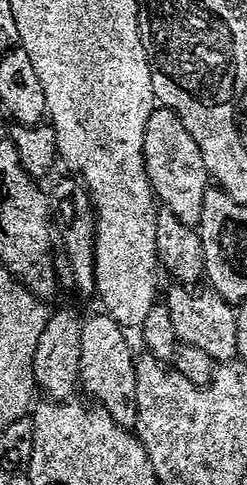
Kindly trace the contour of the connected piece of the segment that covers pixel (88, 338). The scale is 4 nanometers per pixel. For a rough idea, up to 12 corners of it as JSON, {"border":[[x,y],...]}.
{"border":[[108,313],[81,324],[79,383],[137,425],[137,365]]}

